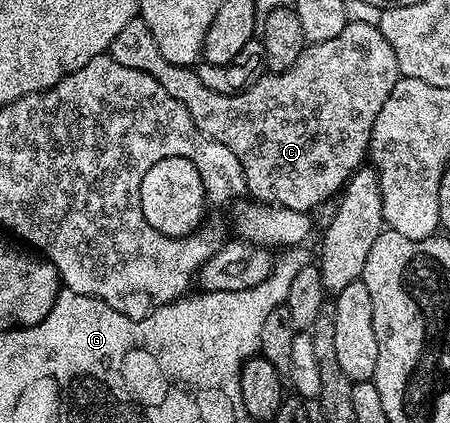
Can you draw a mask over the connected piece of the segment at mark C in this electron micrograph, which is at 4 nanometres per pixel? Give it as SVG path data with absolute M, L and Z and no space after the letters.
M135 18L132 22L125 24L120 30L120 34L116 34L116 38L112 38L112 46L108 55L116 62L120 62L120 66L132 66L132 70L140 70L144 74L156 78L156 82L160 82L160 86L164 86L164 90L168 90L168 94L172 94L172 98L180 101L188 110L188 114L192 114L192 122L196 122L199 132L203 132L209 140L220 142L220 146L228 146L228 150L232 150L232 154L236 154L236 158L240 158L240 166L244 170L246 179L247 193L255 201L309 214L314 212L313 208L320 207L329 196L337 197L351 174L363 167L370 151L372 126L376 122L376 114L380 114L380 106L384 106L384 102L388 102L388 94L392 94L392 86L396 86L396 82L400 78L396 54L392 50L392 46L388 46L388 38L384 38L384 34L376 24L365 24L355 20L347 22L344 30L340 30L340 34L336 34L336 38L332 38L328 42L307 44L302 49L300 58L296 58L296 62L292 62L292 66L288 66L288 70L259 75L254 83L236 94L216 94L216 90L208 90L208 86L204 86L204 82L200 82L198 73L193 67L168 62L168 58L164 58L164 54L160 54L160 46L156 46L156 38L152 38L152 30L148 30L148 26L141 18Z

